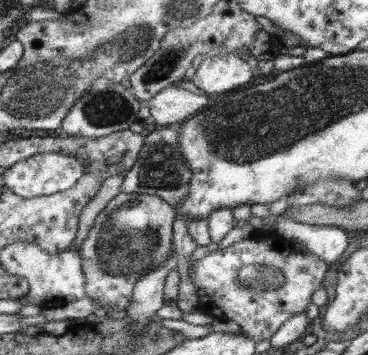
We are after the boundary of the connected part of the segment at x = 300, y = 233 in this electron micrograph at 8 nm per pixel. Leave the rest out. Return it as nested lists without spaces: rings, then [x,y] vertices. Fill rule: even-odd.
[[[287,216],[277,221],[274,233],[299,242],[307,252],[321,257],[327,265],[343,256],[351,237],[351,233],[341,227],[309,225],[295,222]]]

